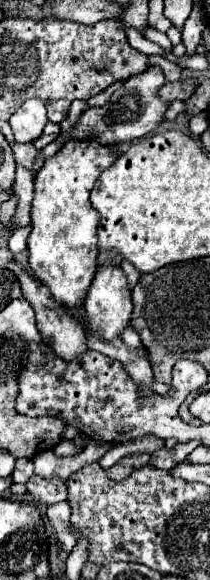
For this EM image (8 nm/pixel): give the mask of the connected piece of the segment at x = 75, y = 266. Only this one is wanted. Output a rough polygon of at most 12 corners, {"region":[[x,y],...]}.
{"region":[[68,141],[36,173],[28,261],[66,309],[96,273],[88,197],[118,155]]}

